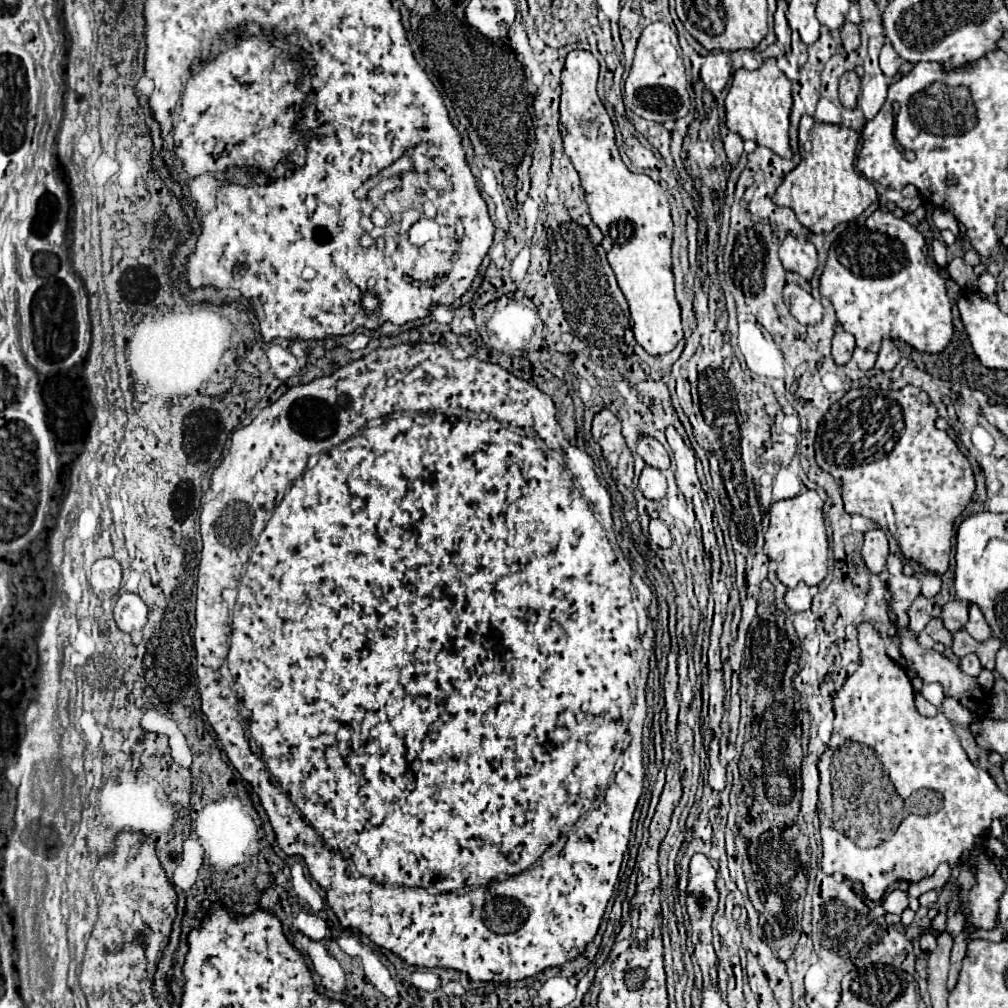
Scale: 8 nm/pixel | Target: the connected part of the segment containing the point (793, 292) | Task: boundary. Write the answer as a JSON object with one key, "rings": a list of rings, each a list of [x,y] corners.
{"rings":[[[787,284],[783,290],[785,304],[789,306],[791,314],[801,324],[817,324],[823,316],[823,306],[819,300],[815,300],[809,292],[799,288],[797,284]]]}

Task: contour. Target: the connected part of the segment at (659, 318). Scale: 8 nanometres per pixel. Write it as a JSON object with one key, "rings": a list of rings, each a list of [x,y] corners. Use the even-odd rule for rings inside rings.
{"rings":[[[573,50],[567,54],[565,68],[561,74],[561,134],[563,134],[563,148],[565,154],[571,158],[575,170],[581,176],[581,184],[585,190],[585,200],[589,204],[589,212],[593,222],[603,232],[603,248],[607,252],[607,260],[617,276],[619,288],[629,302],[629,310],[633,316],[633,334],[637,344],[645,348],[651,356],[661,356],[671,352],[679,340],[683,338],[681,328],[681,312],[675,300],[673,290],[673,274],[671,274],[671,232],[673,222],[667,194],[645,174],[633,174],[621,160],[619,150],[615,146],[613,122],[597,96],[597,76],[599,76],[599,62],[591,52]]]}

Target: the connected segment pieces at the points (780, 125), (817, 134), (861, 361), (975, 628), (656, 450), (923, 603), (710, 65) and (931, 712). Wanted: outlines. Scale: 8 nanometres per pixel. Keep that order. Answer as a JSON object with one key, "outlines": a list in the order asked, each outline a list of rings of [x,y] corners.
{"outlines":[[[[767,58],[757,70],[737,70],[731,78],[731,86],[725,98],[725,124],[731,132],[743,140],[755,140],[757,144],[773,150],[781,158],[791,158],[789,148],[789,112],[791,112],[791,82],[777,68],[775,58]]],[[[801,116],[799,122],[799,152],[801,162],[783,176],[773,202],[779,208],[791,208],[797,220],[813,234],[831,232],[841,222],[855,220],[877,194],[871,182],[865,182],[863,176],[855,170],[859,134],[853,128],[821,124],[811,116]]],[[[855,348],[853,360],[857,362],[857,366],[861,370],[869,370],[869,368],[873,368],[873,364],[877,360],[877,354],[875,352],[869,352],[869,350],[863,350],[863,348]]],[[[971,604],[969,606],[969,622],[965,624],[965,628],[979,642],[985,642],[985,640],[989,640],[993,636],[991,634],[991,628],[989,628],[987,620],[983,618],[983,614],[981,614],[981,610],[979,610],[977,604]]],[[[655,438],[639,440],[637,454],[645,460],[645,464],[649,464],[653,468],[659,468],[659,470],[667,470],[669,468],[669,454]]],[[[917,596],[909,608],[909,628],[919,634],[927,622],[931,620],[931,610],[933,610],[933,600],[925,596]]],[[[711,52],[701,66],[701,80],[713,92],[721,92],[731,78],[731,58],[727,52]]],[[[915,692],[915,706],[917,706],[919,714],[923,714],[923,716],[935,716],[939,712],[939,708],[933,706],[931,702],[927,702],[919,692]]]]}

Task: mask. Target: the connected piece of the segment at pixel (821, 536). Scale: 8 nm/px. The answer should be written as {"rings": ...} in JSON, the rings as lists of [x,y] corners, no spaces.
{"rings":[[[809,490],[795,498],[775,502],[768,512],[771,524],[764,535],[764,552],[769,556],[769,560],[777,562],[779,580],[787,588],[793,588],[793,590],[787,590],[787,594],[785,594],[785,604],[791,612],[803,612],[803,610],[811,608],[811,594],[809,594],[807,586],[819,584],[827,574],[829,542],[827,542],[827,530],[825,530],[821,510],[823,510],[823,500],[819,498],[819,494],[815,490]]]}

